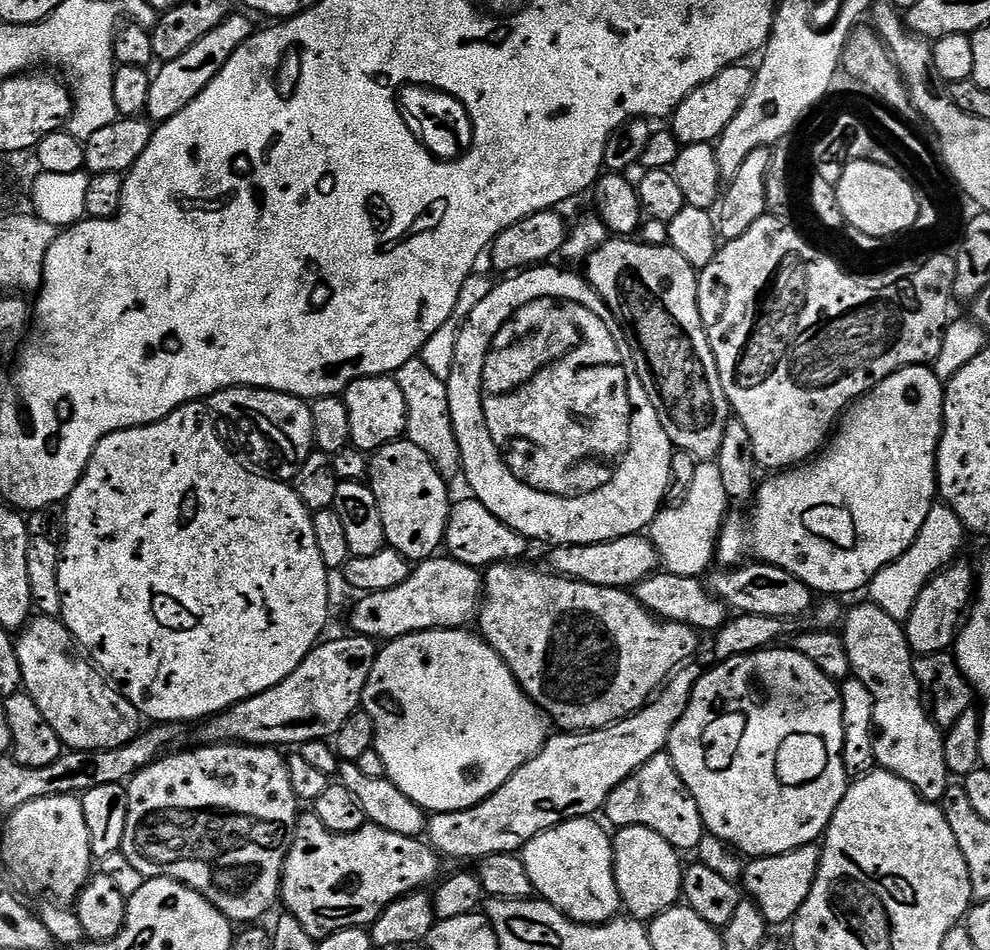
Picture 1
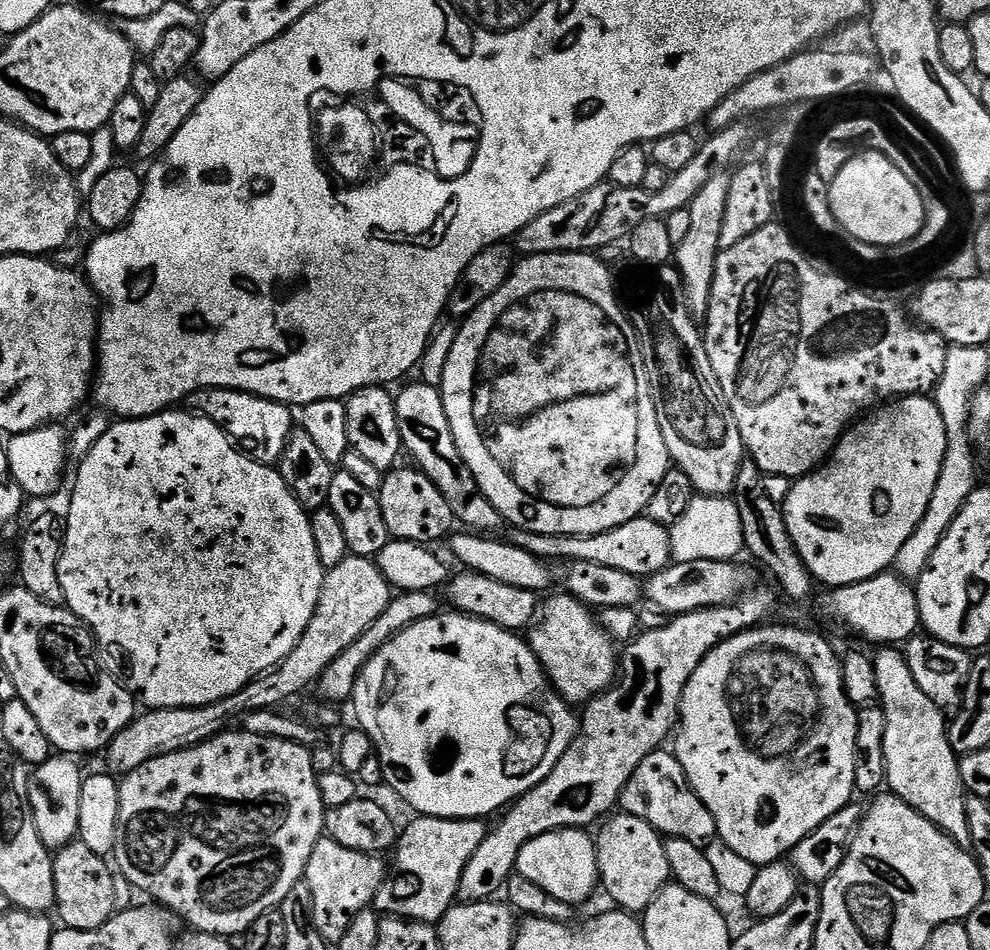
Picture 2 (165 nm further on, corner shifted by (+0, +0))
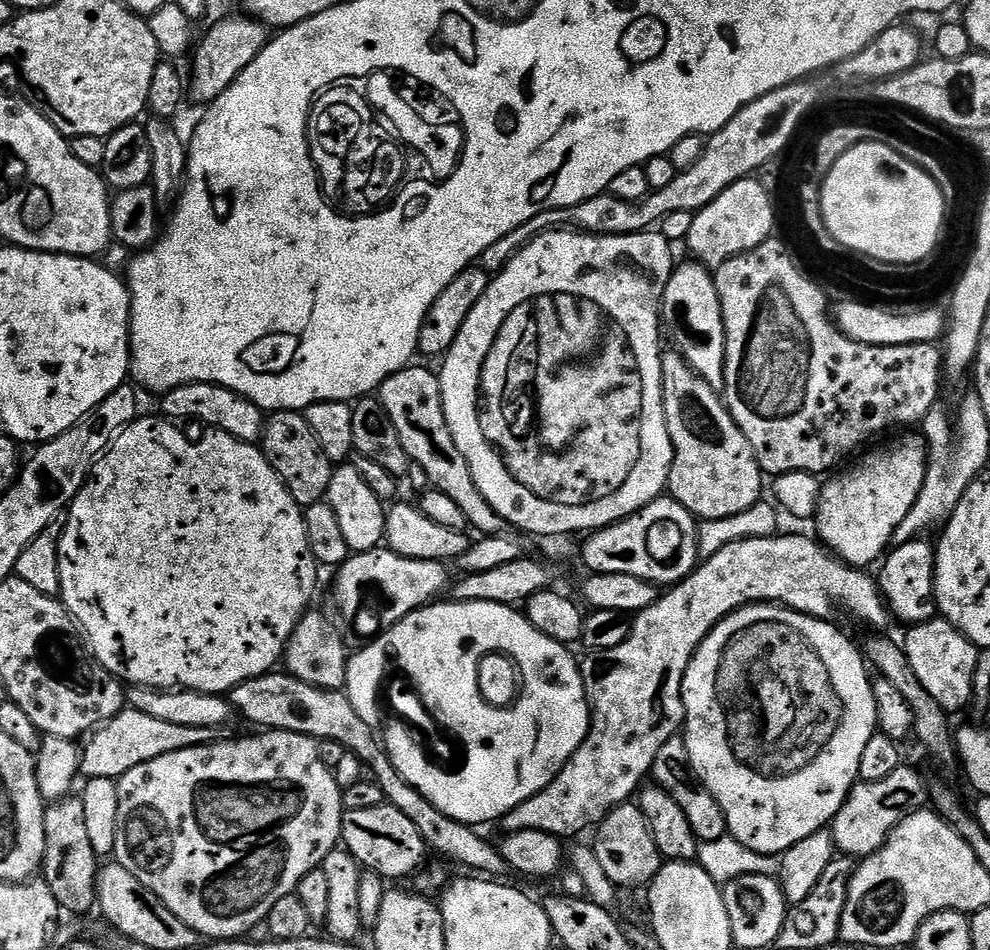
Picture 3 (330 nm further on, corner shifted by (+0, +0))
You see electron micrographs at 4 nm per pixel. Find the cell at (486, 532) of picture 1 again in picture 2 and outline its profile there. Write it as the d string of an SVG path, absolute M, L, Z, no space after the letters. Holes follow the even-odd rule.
M649 518L631 520L614 530L606 530L593 536L543 536L533 532L513 531L510 542L527 552L539 556L541 560L555 562L598 562L598 566L611 566L613 570L626 570L641 578L652 576L667 568L672 560L672 547L668 528Z

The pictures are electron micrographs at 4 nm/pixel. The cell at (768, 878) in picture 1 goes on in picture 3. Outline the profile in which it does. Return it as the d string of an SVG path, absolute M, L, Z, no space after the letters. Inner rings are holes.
M908 766L894 770L894 774L882 778L882 782L858 782L830 825L837 853L849 858L873 856L884 845L894 826L898 826L902 818L921 811L929 800L929 785L924 785L923 778Z

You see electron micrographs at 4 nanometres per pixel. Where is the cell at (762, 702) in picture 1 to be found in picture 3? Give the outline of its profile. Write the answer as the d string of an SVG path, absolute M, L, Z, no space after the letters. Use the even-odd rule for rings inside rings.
M750 604L746 608L739 608L736 612L731 612L731 614L700 643L698 650L694 654L694 658L690 662L690 666L686 670L684 681L682 682L682 694L684 695L684 726L682 735L684 738L684 745L690 754L692 771L695 772L696 777L706 786L706 790L710 790L710 794L714 794L718 806L722 806L722 814L728 823L730 835L738 842L742 842L742 846L746 846L758 854L779 857L786 850L790 850L790 846L802 842L802 838L810 838L810 834L823 832L831 825L832 819L838 814L838 810L842 810L848 793L852 791L853 786L860 780L858 766L862 763L862 754L866 751L866 742L870 742L870 738L877 735L878 732L876 726L876 703L874 702L872 682L873 677L870 675L869 665L866 663L861 649L857 647L857 645L855 648L855 646L852 645L834 625L832 625L832 622L829 622L828 620L819 620L816 616L807 616L801 612L795 612L794 610L790 610L779 604Z

